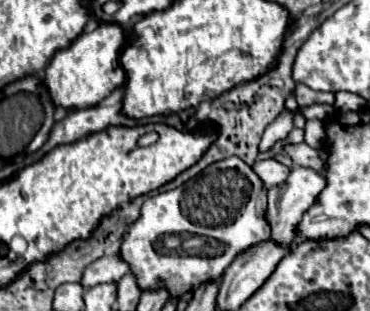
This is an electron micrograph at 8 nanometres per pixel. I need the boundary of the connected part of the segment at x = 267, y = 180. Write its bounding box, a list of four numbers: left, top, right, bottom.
[253,159,291,189]

